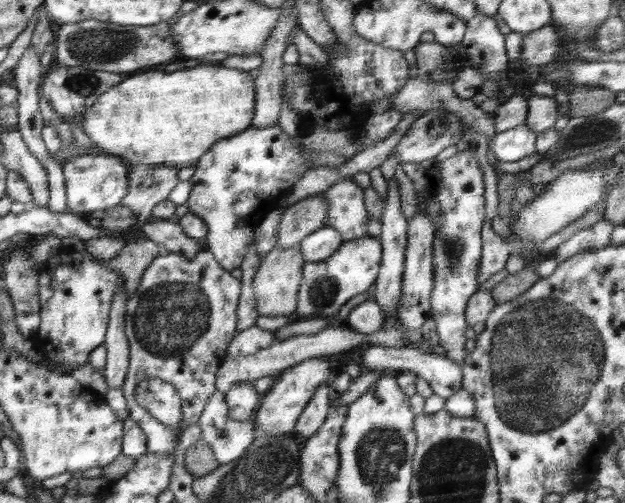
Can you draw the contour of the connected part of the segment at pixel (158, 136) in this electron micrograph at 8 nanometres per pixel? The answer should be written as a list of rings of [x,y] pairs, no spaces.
[[[217,63],[212,65],[201,64],[194,68],[190,65],[183,70],[174,72],[164,72],[163,67],[151,70],[143,70],[134,74],[128,74],[128,78],[123,80],[117,87],[113,87],[105,95],[99,97],[97,103],[86,112],[85,119],[81,128],[83,133],[97,146],[102,148],[107,154],[118,155],[122,157],[129,165],[143,164],[152,166],[175,165],[180,167],[193,166],[202,158],[216,143],[223,139],[230,139],[233,136],[240,135],[251,126],[253,112],[256,112],[255,101],[256,85],[253,84],[251,76],[247,71],[233,70],[233,68],[225,68]]]

